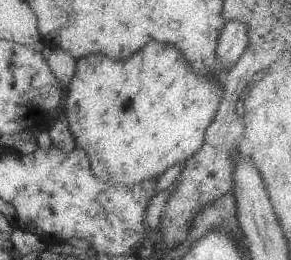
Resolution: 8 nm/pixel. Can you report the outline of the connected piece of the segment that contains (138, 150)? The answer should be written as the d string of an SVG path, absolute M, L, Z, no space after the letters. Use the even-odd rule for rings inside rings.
M148 42L128 60L108 60L88 54L76 60L74 74L67 84L64 114L75 146L88 157L89 171L106 185L130 186L156 179L170 166L183 163L204 142L207 126L213 121L222 98L220 80L191 69L181 52L166 44Z

